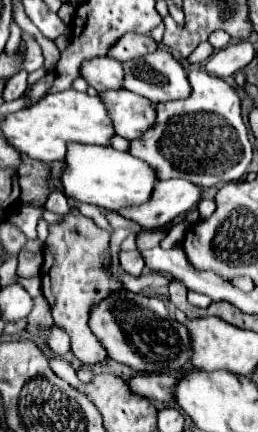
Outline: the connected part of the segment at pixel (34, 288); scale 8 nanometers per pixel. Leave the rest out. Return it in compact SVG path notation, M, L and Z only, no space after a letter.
M36 276L36 278L16 278L16 282L22 286L22 288L26 288L26 292L32 296L32 298L36 298L38 294L40 294L40 278Z

